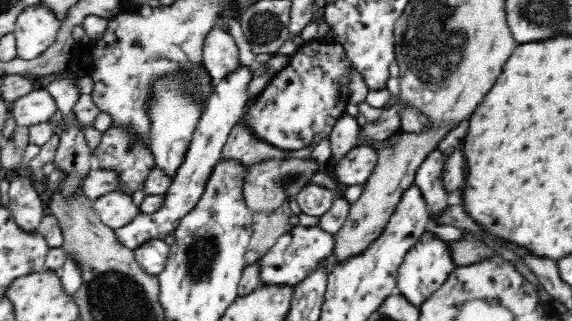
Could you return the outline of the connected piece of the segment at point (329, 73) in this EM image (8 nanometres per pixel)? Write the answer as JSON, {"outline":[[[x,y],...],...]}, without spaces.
{"outline":[[[320,41],[303,43],[290,55],[287,67],[281,73],[277,73],[265,89],[248,103],[240,125],[258,141],[279,150],[288,150],[290,153],[297,152],[312,143],[317,145],[319,139],[329,135],[333,124],[350,107],[349,88],[347,88],[350,82],[347,68],[349,63],[340,45],[325,44]]]}

